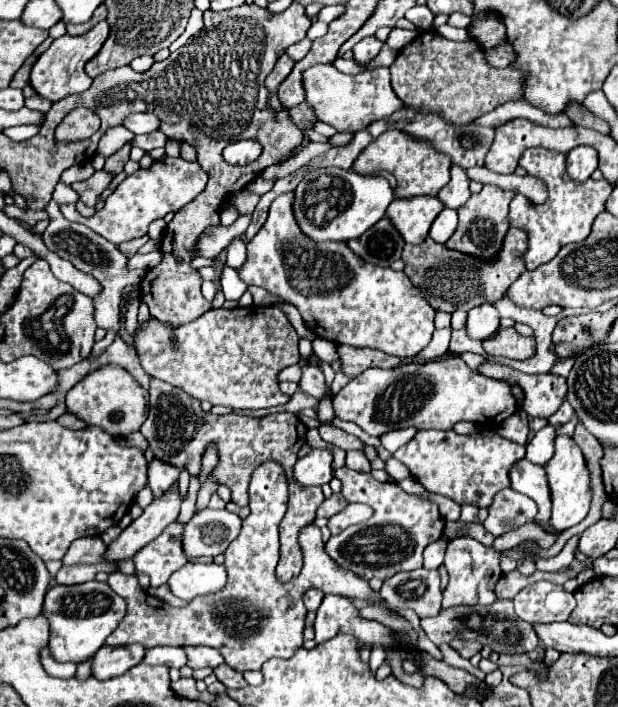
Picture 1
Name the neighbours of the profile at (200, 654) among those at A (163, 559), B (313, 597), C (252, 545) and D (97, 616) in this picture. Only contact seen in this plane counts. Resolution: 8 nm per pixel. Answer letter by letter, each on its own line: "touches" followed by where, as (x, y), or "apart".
A: apart
B: apart
C: touches (209, 647)
D: apart

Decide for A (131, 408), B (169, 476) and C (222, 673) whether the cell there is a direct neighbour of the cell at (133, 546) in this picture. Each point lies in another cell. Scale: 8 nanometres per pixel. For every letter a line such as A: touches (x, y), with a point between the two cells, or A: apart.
A: apart
B: touches (167, 492)
C: apart

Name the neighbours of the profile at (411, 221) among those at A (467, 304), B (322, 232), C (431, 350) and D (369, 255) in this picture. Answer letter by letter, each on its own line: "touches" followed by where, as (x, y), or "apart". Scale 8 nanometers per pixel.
A: touches (417, 243)
B: touches (387, 206)
C: apart
D: touches (396, 228)

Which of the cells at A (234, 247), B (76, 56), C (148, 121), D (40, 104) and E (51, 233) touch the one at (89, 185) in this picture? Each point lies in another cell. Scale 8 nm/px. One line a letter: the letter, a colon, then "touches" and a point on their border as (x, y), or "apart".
A: apart
B: apart
C: apart
D: apart
E: apart

